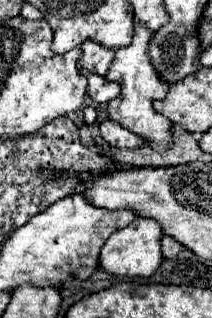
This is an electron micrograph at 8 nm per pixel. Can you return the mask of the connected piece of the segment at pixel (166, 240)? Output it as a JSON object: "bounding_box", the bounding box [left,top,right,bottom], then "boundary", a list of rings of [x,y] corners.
{"bounding_box":[162,236,182,258],"boundary":[[[162,236],[162,254],[164,258],[176,258],[176,254],[182,250],[178,240],[172,240],[172,236]]]}

